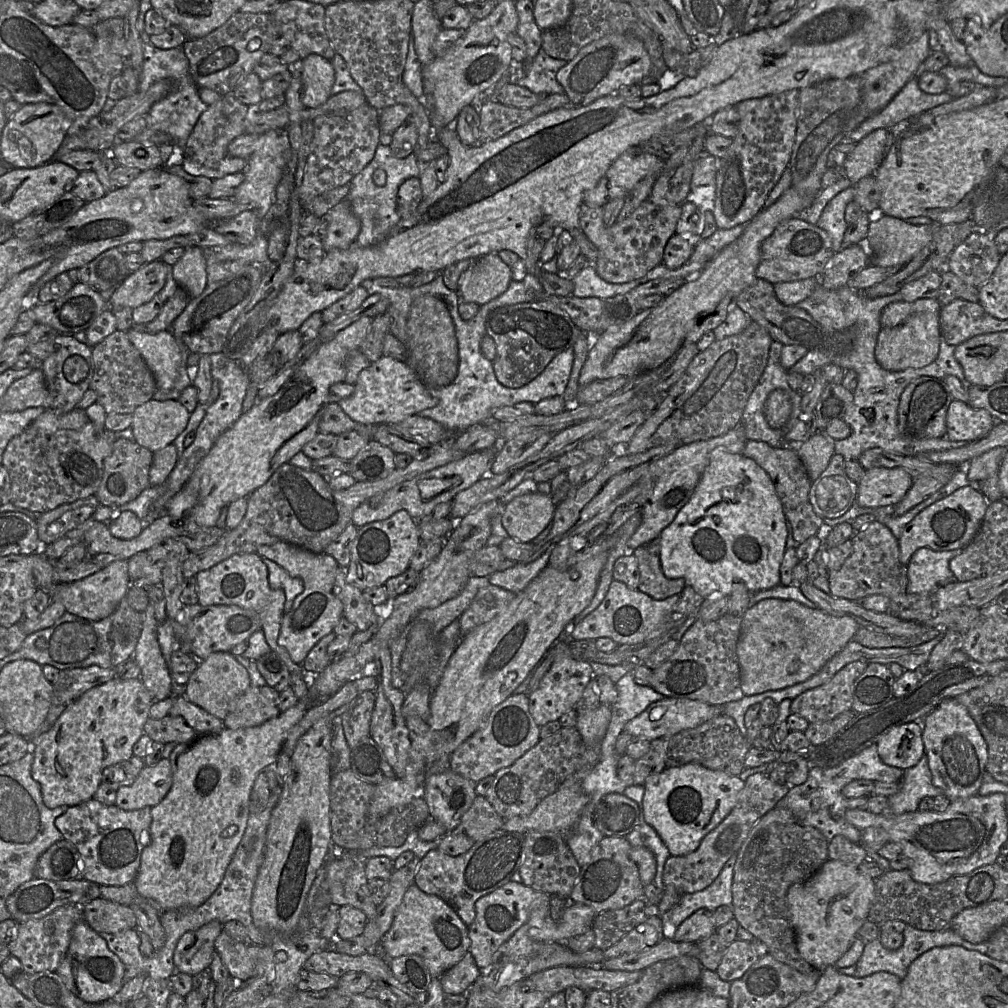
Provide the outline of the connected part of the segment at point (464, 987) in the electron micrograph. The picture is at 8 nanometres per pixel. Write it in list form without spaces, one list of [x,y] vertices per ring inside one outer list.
[[[468,951],[464,957],[440,977],[446,995],[465,994],[481,975],[473,955]]]

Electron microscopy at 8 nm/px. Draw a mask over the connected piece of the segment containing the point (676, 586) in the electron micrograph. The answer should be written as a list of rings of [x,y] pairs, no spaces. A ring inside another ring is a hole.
[[[659,537],[636,548],[632,553],[639,570],[637,590],[655,600],[680,595],[686,583],[683,578],[669,579],[661,569]]]

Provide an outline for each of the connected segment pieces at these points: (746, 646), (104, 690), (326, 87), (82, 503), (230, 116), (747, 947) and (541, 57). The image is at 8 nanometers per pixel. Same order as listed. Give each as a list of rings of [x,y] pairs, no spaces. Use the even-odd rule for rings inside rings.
[[[766,598],[749,607],[742,617],[736,653],[744,695],[780,690],[806,681],[848,642],[860,628],[850,616],[837,617],[794,600]]]
[[[114,678],[89,689],[70,704],[48,731],[32,741],[34,759],[31,775],[40,784],[44,804],[53,809],[59,806],[75,806],[93,799],[102,783],[103,770],[134,755],[133,746],[144,734],[144,725],[150,718],[149,713],[154,702],[154,698],[139,678]]]
[[[310,54],[295,66],[303,86],[302,103],[308,109],[324,104],[331,96],[335,71],[330,60]]]
[[[91,495],[38,515],[35,522],[41,545],[56,541],[66,532],[92,518],[99,505],[97,497]]]
[[[232,94],[222,95],[199,117],[191,135],[183,146],[182,168],[190,175],[205,176],[212,180],[242,172],[247,159],[228,154],[229,143],[245,133],[245,119],[250,107],[240,103]]]
[[[736,939],[728,945],[715,971],[722,980],[732,982],[742,977],[758,959],[751,942]]]
[[[541,49],[527,69],[524,63],[514,63],[508,69],[509,83],[525,87],[534,94],[565,94],[556,74],[566,64],[567,61],[552,58]]]

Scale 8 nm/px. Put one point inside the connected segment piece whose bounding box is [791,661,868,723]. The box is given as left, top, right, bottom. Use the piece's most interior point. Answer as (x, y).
(823, 703)

